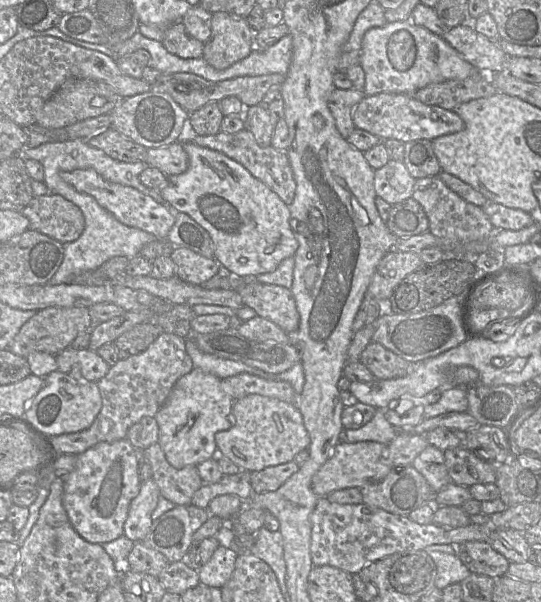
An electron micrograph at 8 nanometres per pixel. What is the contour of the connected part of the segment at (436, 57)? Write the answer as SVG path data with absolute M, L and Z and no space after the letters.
M411 21L386 23L366 31L360 49L360 64L365 72L366 96L380 93L412 94L433 83L463 80L478 70L465 61L441 36Z

